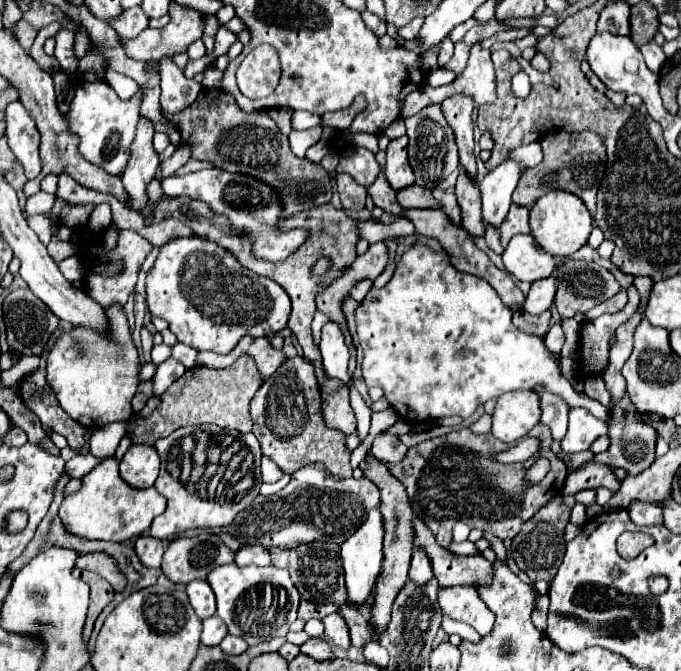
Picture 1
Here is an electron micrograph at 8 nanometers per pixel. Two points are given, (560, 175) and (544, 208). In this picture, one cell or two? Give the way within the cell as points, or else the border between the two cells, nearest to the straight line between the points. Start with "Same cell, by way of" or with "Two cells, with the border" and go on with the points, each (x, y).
Two cells, with the border (530, 206), (533, 206), (545, 193), (550, 193), (555, 189), (563, 189), (564, 192), (580, 197), (580, 200), (583, 200), (588, 209)

